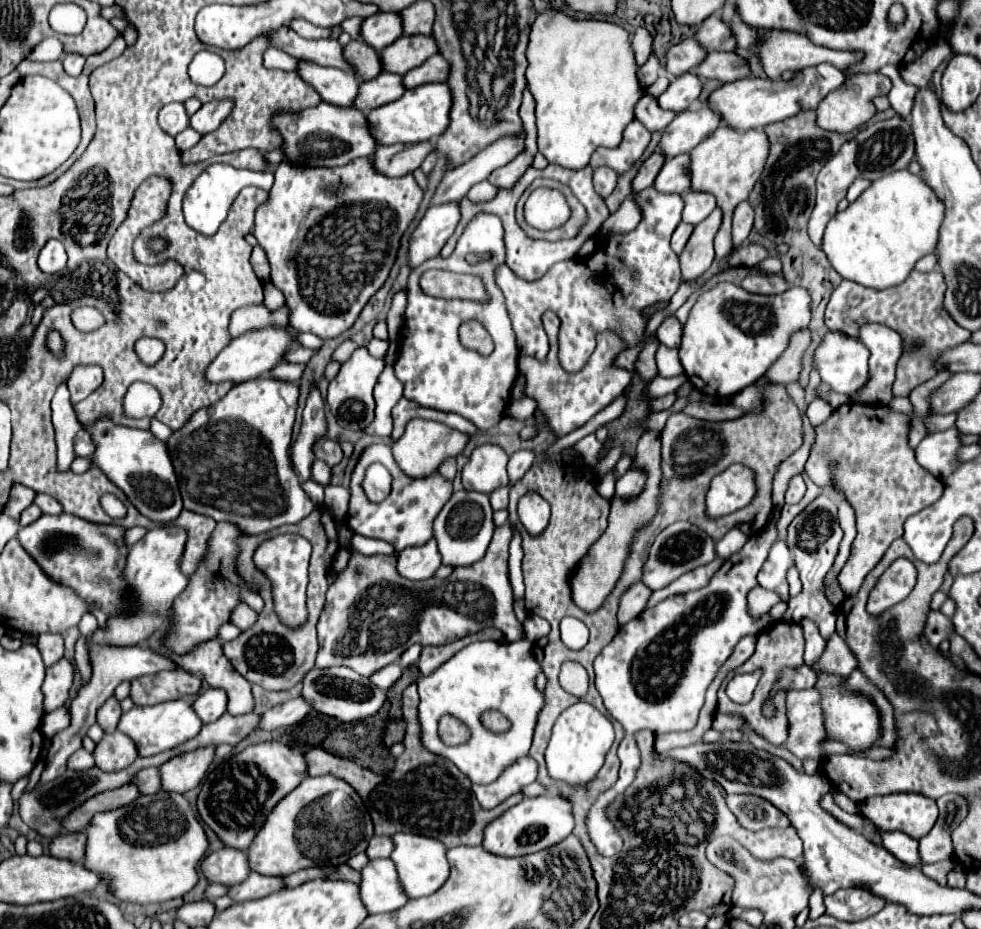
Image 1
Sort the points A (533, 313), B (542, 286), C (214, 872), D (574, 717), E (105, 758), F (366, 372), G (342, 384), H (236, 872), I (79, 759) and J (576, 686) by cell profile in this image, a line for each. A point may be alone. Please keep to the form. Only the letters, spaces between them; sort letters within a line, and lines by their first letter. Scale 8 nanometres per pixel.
A B
C H
D
E
F G
I
J

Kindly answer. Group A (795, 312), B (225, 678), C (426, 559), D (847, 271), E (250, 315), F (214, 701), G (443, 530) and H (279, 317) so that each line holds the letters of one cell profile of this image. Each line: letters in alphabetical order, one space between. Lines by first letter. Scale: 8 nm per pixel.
A
B
C
D
E H
F
G

